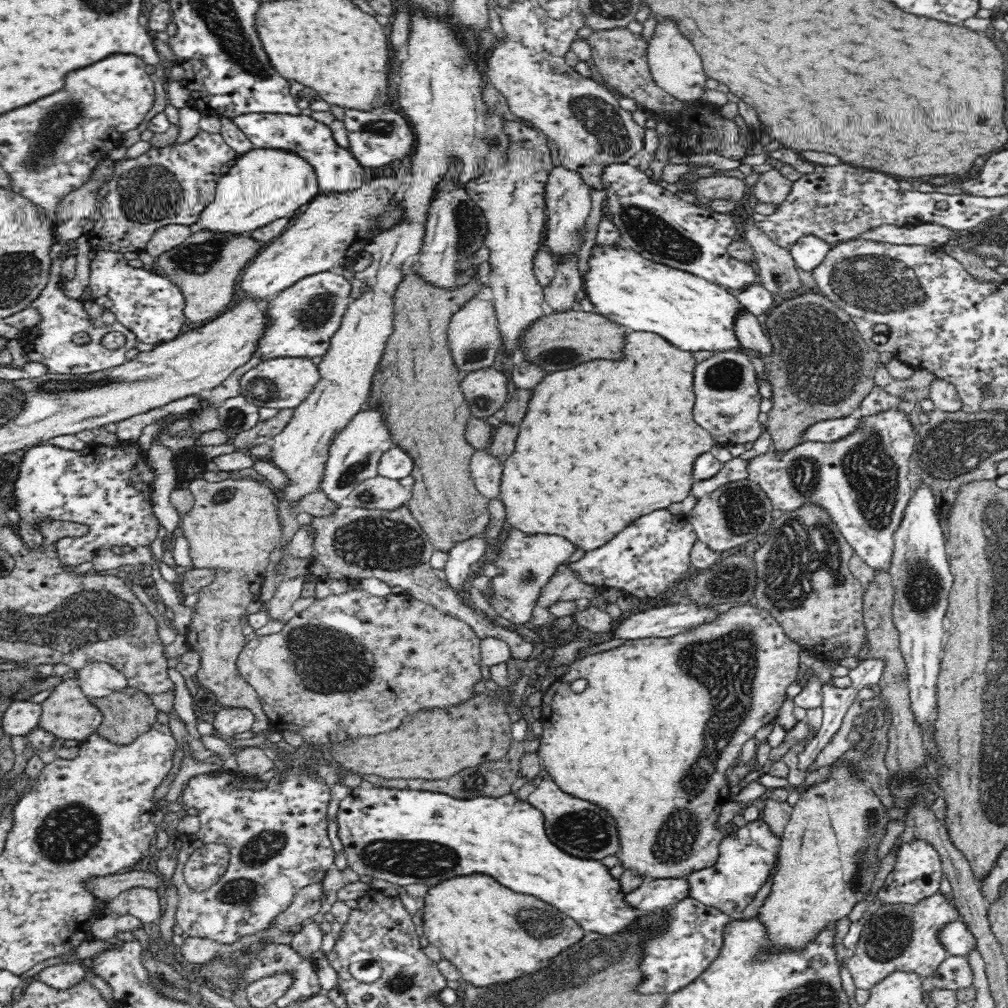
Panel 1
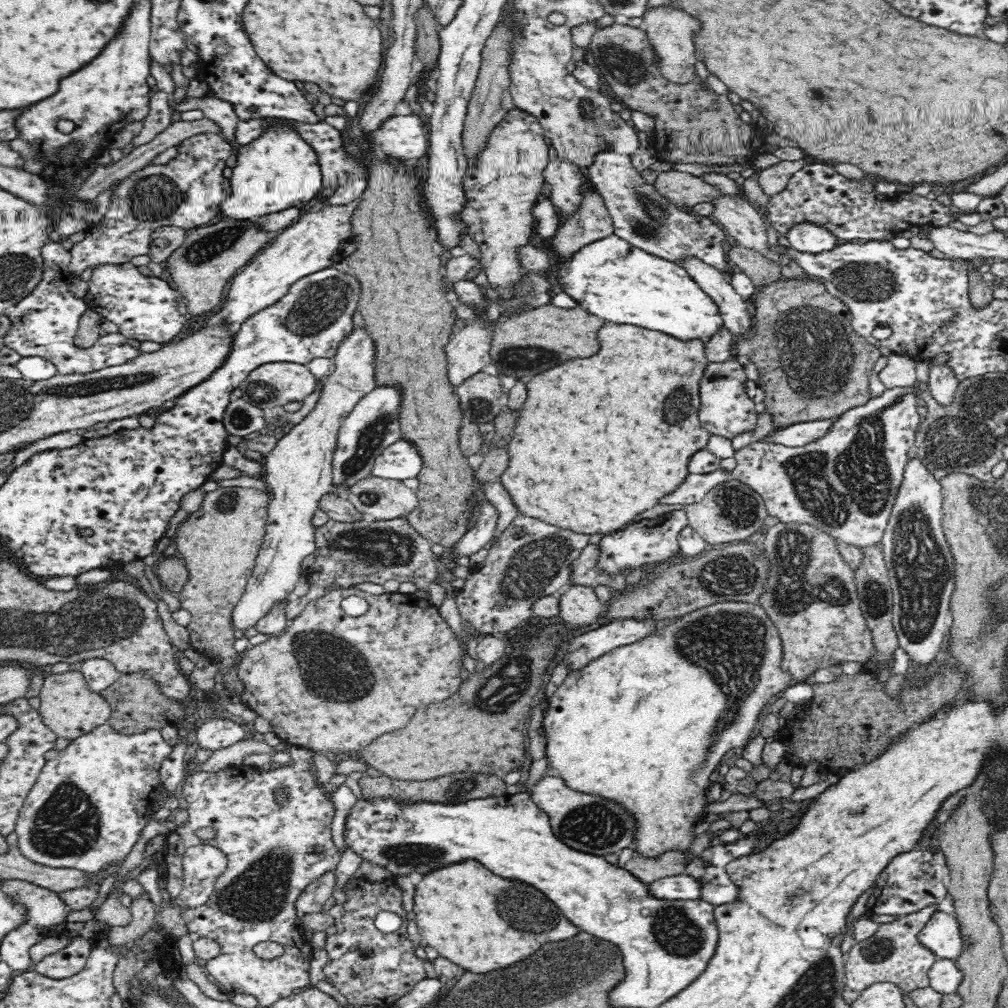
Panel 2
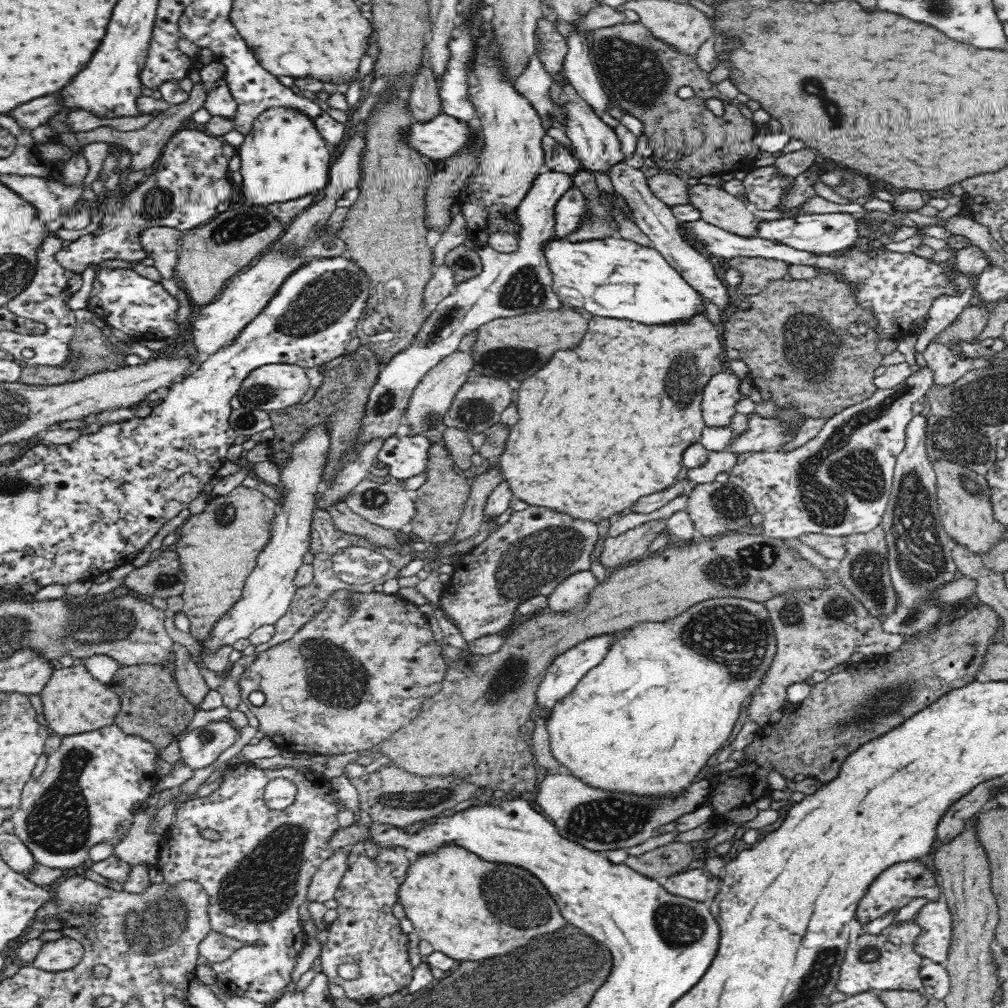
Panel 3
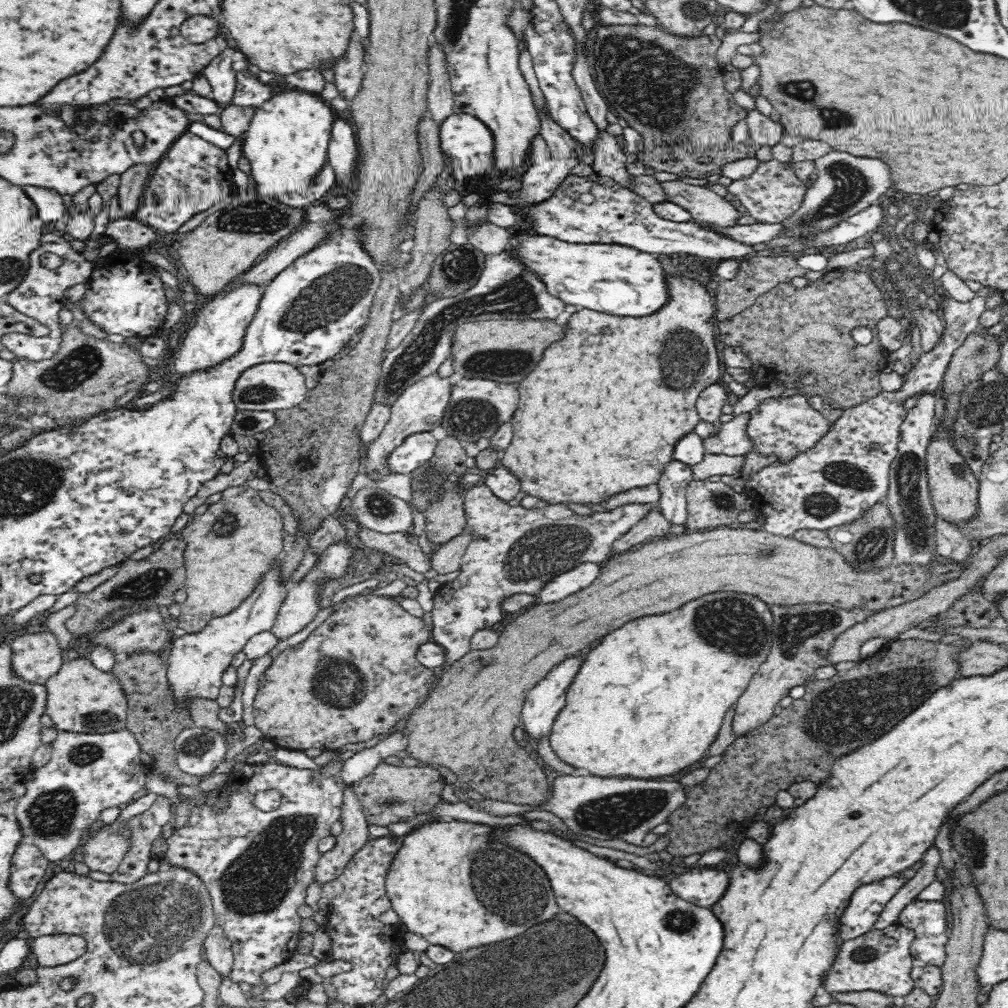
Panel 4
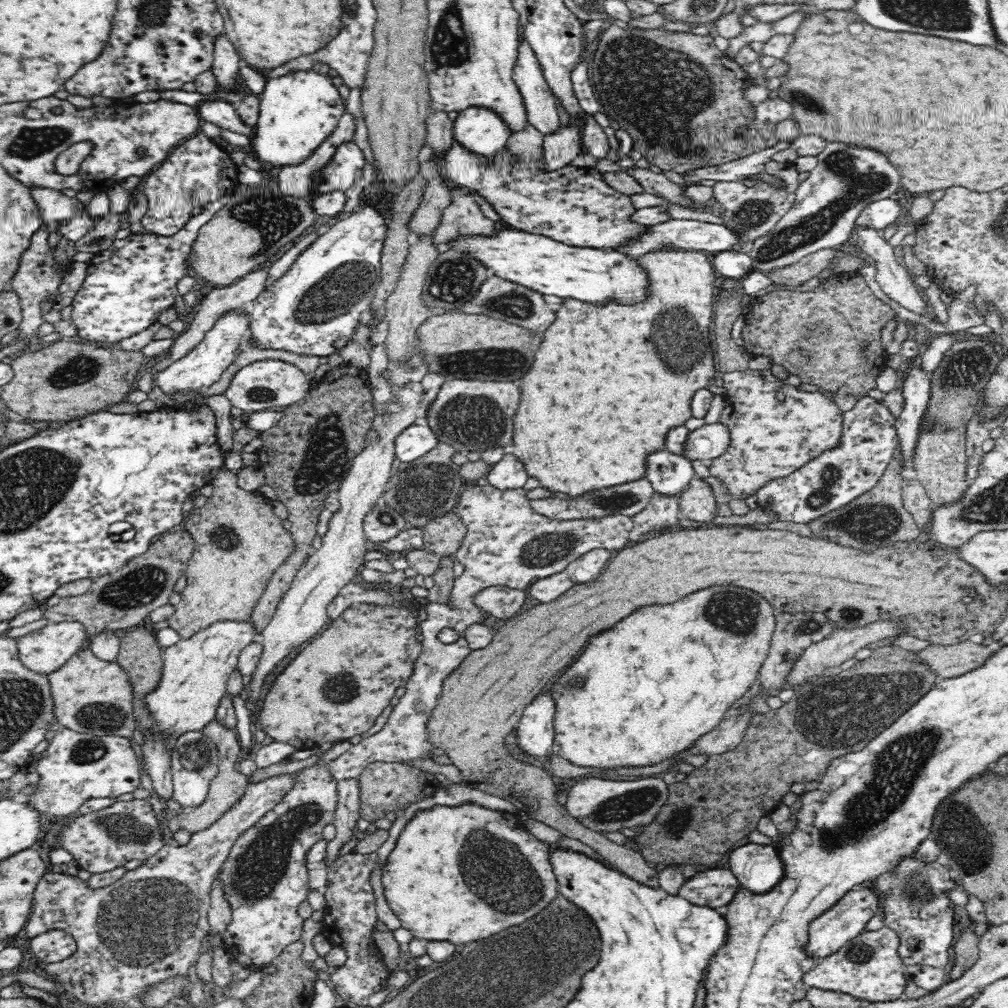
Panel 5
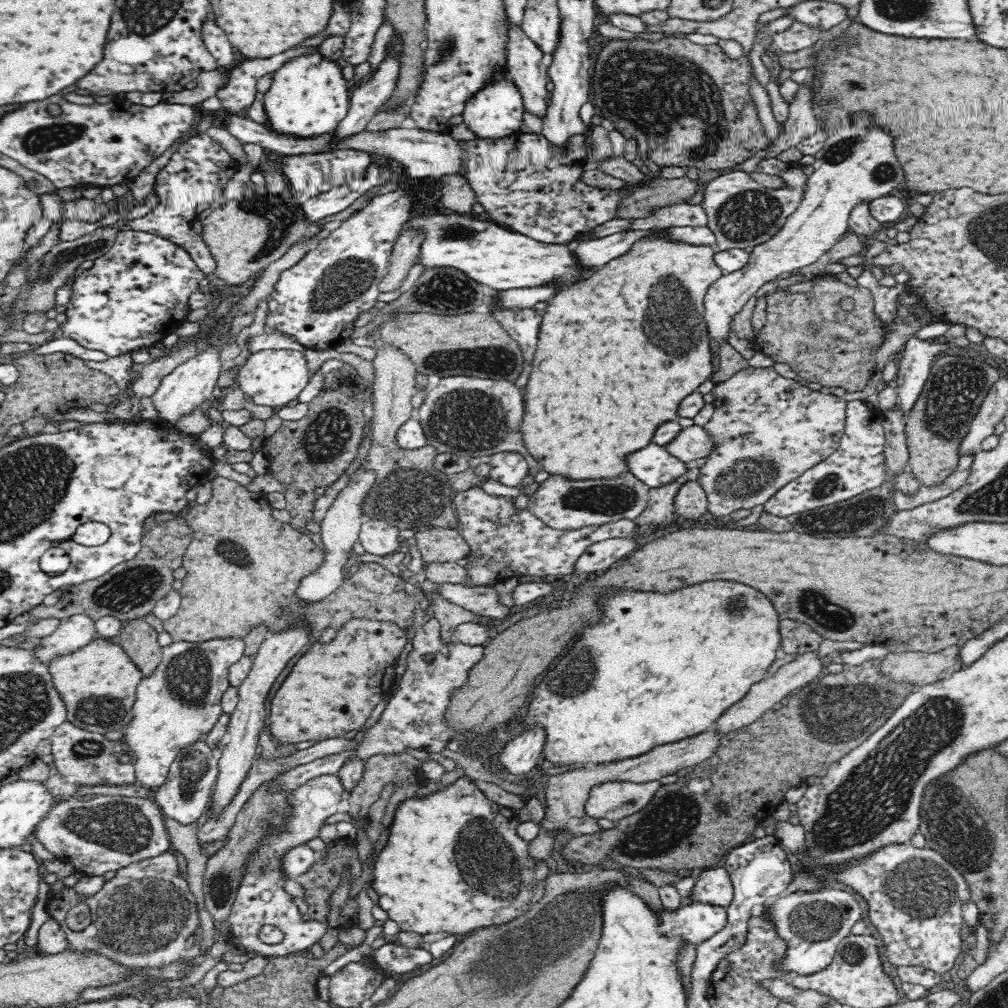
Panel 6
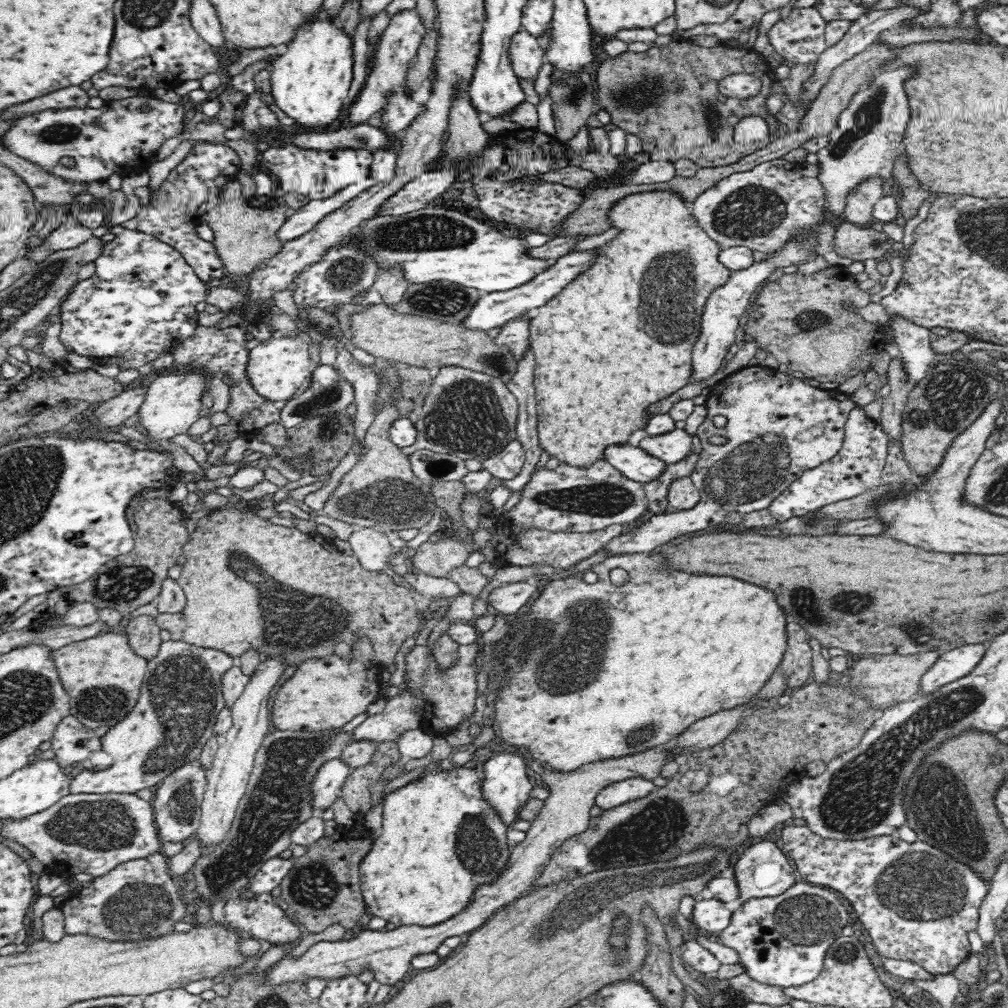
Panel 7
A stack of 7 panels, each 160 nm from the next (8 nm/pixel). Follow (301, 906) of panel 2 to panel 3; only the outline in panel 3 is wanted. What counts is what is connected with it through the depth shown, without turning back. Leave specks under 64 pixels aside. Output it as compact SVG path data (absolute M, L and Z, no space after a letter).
M347 848L336 849L332 856L323 860L311 878L307 898L322 903L332 900L355 853L356 851Z

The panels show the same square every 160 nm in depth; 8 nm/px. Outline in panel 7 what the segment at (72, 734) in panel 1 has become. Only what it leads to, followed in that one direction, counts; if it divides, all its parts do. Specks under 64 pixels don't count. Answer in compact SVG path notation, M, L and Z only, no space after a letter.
M123 628L108 630L98 636L67 644L51 653L61 683L70 695L70 715L76 717L83 726L92 730L98 726L111 727L124 720L128 712L132 712L141 693L148 661L131 649L128 635Z

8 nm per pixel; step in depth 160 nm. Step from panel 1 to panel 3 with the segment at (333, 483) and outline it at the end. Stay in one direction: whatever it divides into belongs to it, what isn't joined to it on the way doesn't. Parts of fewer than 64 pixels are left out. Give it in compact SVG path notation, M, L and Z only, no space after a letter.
M548 170L532 180L532 186L516 208L516 221L520 224L518 250L514 252L496 252L489 246L476 242L474 249L481 258L483 269L480 274L455 285L454 291L429 310L426 320L412 344L396 352L379 372L367 404L365 415L361 420L357 449L346 458L346 463L358 457L358 447L374 438L391 438L398 434L402 414L410 402L412 390L422 377L441 360L458 350L459 342L476 331L478 326L497 318L510 318L545 310L553 311L562 308L562 302L553 291L552 275L544 257L544 244L554 239L554 206L570 186L573 180L564 172Z

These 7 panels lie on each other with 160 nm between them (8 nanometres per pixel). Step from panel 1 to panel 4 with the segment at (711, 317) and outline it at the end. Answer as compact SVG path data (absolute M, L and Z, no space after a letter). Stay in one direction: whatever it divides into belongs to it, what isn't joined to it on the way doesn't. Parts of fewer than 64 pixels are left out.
M513 230L506 253L546 285L546 291L565 304L616 316L648 316L668 302L665 271L657 256L630 245L570 244L552 236Z

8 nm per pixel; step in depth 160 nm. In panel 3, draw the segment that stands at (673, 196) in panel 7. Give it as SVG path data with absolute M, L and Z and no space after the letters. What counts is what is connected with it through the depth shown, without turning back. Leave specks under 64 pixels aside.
M705 312L696 320L696 324L688 324L688 328L644 328L644 324L632 324L632 320L596 320L592 316L592 324L588 324L588 336L584 336L584 344L576 348L576 352L556 352L552 360L534 376L526 378L520 384L516 410L518 411L517 423L509 430L507 444L503 454L495 461L501 470L503 480L509 484L515 499L524 501L530 507L545 507L556 513L565 513L572 519L589 520L598 523L602 518L614 519L616 513L626 508L632 508L638 500L664 491L670 486L683 468L683 455L692 444L698 443L705 428L701 400L705 384L709 378L721 371L725 347L718 340L718 330L710 321Z

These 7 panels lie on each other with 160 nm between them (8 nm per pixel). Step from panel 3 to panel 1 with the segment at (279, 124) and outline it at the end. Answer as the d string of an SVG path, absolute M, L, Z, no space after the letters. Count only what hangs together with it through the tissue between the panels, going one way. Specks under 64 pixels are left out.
M254 148L238 156L234 166L216 183L215 197L199 214L195 228L226 236L251 236L253 231L266 227L280 218L292 219L296 210L308 204L320 192L314 169L303 158L282 150Z

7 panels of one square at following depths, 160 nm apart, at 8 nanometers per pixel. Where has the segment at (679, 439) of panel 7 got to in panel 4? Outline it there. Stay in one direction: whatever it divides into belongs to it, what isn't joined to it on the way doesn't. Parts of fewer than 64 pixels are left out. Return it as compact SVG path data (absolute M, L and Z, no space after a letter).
M748 413L735 416L732 420L716 425L717 432L703 439L705 454L724 454L725 456L744 456L753 450L746 435Z

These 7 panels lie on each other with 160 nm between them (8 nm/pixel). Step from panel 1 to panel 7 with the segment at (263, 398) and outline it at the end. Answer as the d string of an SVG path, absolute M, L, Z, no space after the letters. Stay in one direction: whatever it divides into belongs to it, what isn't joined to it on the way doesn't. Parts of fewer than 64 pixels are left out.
M271 335L268 340L256 344L249 352L246 367L247 377L254 390L272 402L282 404L290 400L302 386L308 386L312 372L312 358L308 349L309 344L297 336Z

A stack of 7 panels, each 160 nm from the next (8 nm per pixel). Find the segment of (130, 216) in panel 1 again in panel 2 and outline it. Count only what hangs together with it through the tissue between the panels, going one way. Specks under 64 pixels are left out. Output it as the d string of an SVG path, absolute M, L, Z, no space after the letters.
M203 132L184 139L178 149L178 155L168 164L149 164L131 172L116 186L114 195L110 198L109 211L95 220L96 226L102 230L100 238L92 244L76 244L74 248L70 248L69 251L72 252L70 272L80 276L84 268L94 264L127 263L134 256L148 254L151 234L160 226L178 226L189 231L211 224L217 219L217 204L224 200L228 192L229 179L224 177L222 171L231 153L236 153L236 146L220 133Z

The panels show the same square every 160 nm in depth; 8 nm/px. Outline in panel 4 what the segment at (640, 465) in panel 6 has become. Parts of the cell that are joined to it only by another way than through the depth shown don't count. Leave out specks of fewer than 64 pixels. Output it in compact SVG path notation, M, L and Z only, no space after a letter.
M672 460L665 465L664 474L656 482L661 493L656 503L659 512L672 524L686 525L686 516L688 516L686 490L692 481L692 467Z

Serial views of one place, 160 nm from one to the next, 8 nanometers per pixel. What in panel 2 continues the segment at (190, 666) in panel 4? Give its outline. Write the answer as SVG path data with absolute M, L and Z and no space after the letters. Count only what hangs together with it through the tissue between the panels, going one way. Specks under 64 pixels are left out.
M366 326L352 327L337 344L332 358L335 371L320 379L322 390L314 409L304 420L286 432L266 454L265 473L262 478L272 497L266 536L256 558L254 575L247 582L242 600L236 604L232 614L232 623L236 630L245 630L256 625L257 620L276 601L286 599L301 577L302 560L314 552L314 526L311 520L322 496L333 490L332 460L337 446L337 434L356 404L377 386L375 354L376 343Z

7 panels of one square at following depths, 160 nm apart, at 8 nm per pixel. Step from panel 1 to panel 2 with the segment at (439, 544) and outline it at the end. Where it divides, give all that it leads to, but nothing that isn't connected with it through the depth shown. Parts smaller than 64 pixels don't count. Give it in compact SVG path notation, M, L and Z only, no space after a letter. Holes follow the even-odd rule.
M376 158L372 160L368 159L367 164L368 186L361 194L360 204L358 204L358 208L356 208L351 220L354 242L356 243L357 248L356 251L348 255L345 259L348 266L351 268L351 274L360 283L361 291L357 306L360 314L363 316L364 326L366 326L366 329L370 331L370 335L372 335L372 339L374 339L374 343L376 343L375 383L377 386L394 386L395 388L398 388L399 407L397 408L397 415L402 434L401 440L412 443L412 445L416 447L416 452L420 455L420 459L422 459L422 468L417 476L419 485L415 490L419 504L414 508L414 510L412 510L412 512L406 514L406 517L410 525L416 528L418 533L424 538L430 540L430 542L434 544L441 544L445 548L450 548L452 544L458 542L458 540L460 540L474 526L474 522L480 512L482 502L481 499L475 498L475 494L479 494L478 484L475 481L476 472L469 466L467 457L463 455L463 450L460 447L459 433L464 423L462 408L460 408L460 399L455 392L456 386L450 383L447 371L445 346L448 344L451 332L455 327L456 316L459 315L461 311L454 312L454 310L452 310L452 306L450 306L450 304L446 304L446 298L444 298L444 296L448 294L448 283L446 283L446 279L442 280L442 274L440 274L442 264L440 263L435 235L433 234L426 217L420 214L420 210L422 210L420 206L422 203L422 196L420 193L420 184L418 183L420 179L418 179L416 174L412 174L412 166L404 165L404 161L397 162L397 164L394 165L390 160L379 160ZM446 314L452 314L452 322L440 322L440 320L448 320L448 318L446 318Z

